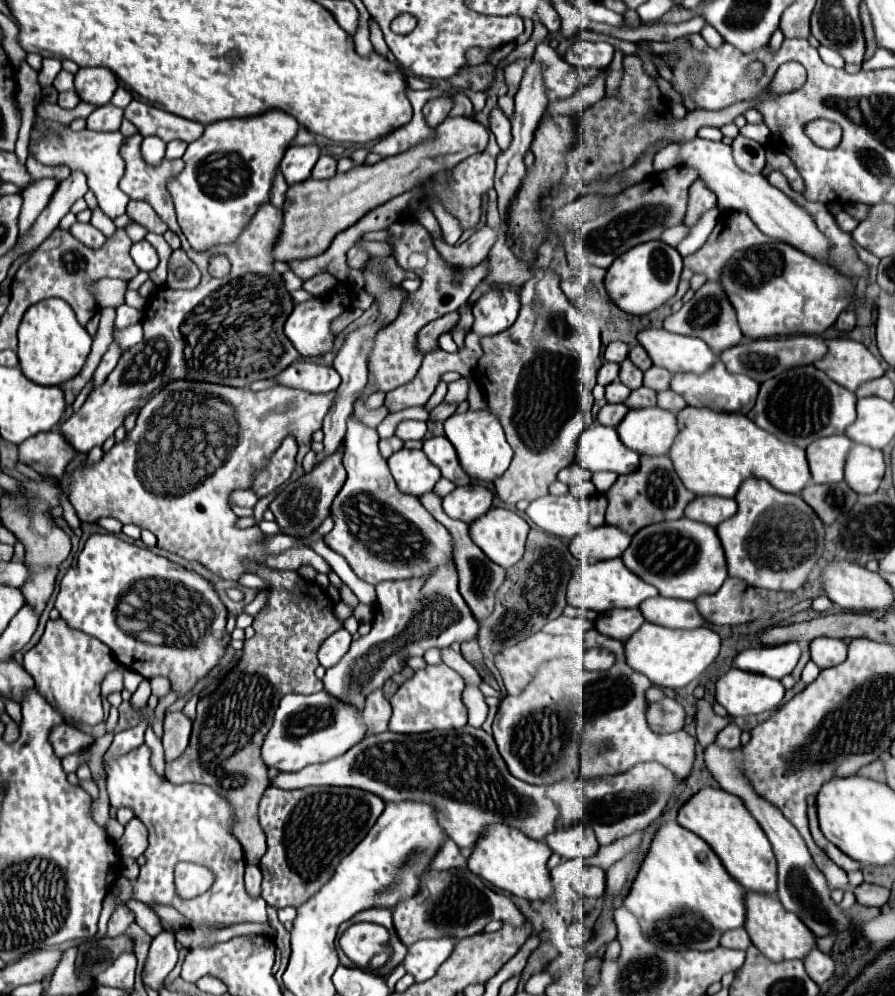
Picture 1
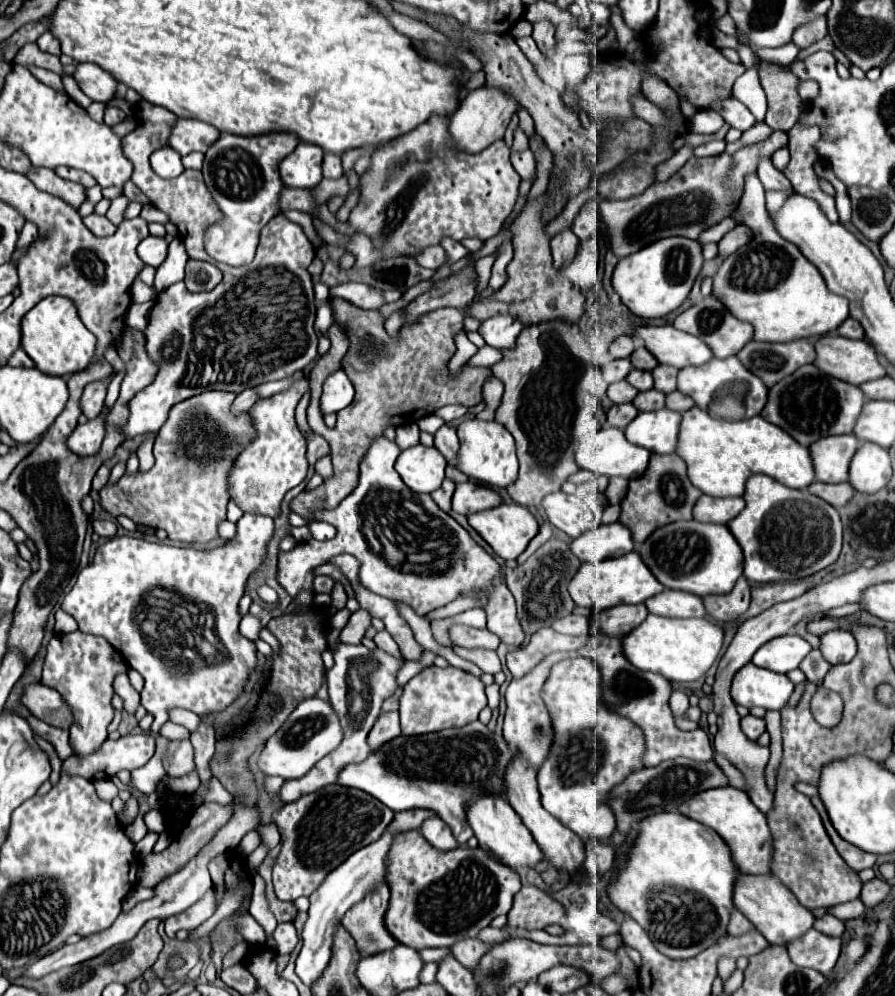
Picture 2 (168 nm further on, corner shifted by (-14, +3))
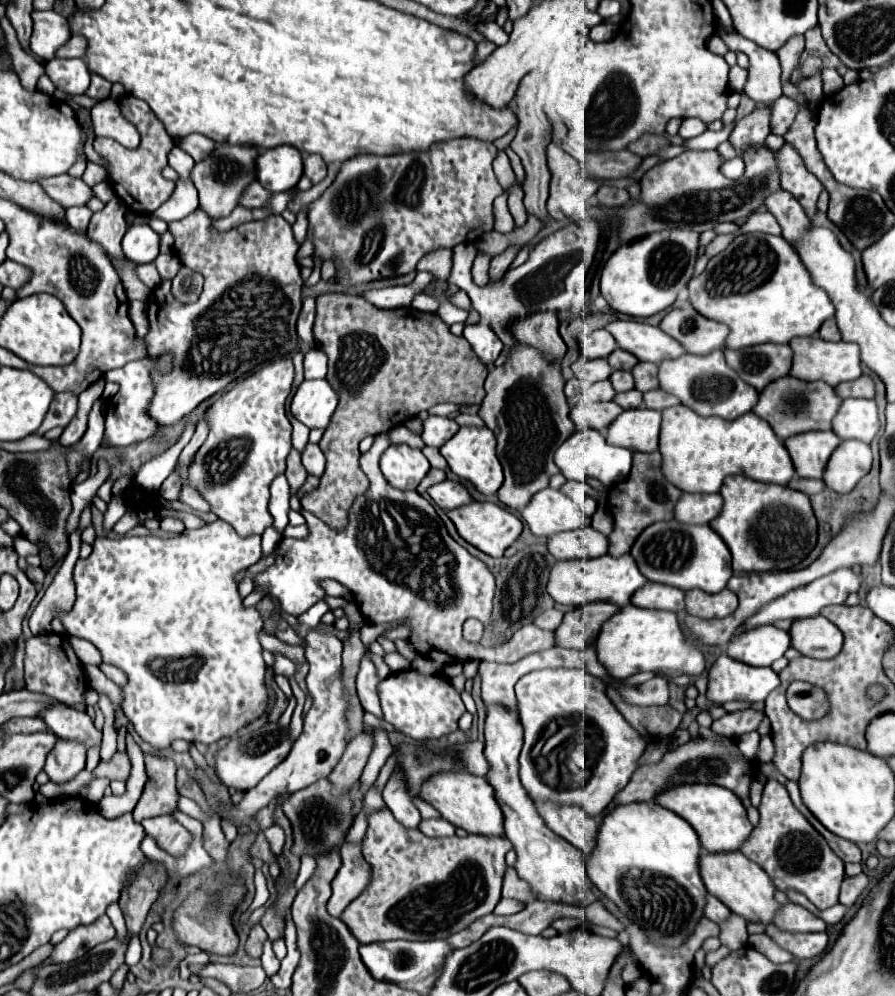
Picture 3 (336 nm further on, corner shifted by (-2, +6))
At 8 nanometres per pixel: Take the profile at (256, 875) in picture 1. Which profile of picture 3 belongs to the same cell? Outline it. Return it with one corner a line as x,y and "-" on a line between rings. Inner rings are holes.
267,940
265,946
263,946
261,962
263,962
261,966
263,966
263,970
265,970
267,976
275,976
275,974
279,972
279,960
275,958
275,954
273,954
273,950
271,950
271,940

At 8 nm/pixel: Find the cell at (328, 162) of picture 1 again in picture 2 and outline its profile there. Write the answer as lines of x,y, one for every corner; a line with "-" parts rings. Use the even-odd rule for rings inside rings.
325,153
323,157
323,177
329,179
337,179
343,175
343,167
341,167
341,157
335,153

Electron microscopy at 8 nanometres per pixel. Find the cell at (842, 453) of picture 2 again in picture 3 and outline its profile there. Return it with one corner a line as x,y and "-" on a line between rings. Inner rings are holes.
803,432
787,438
783,444
801,478
821,478
825,464
839,442
835,432

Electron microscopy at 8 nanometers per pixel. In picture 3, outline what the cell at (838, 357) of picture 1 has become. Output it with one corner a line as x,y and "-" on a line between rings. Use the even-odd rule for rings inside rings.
819,336
809,338
793,338
789,342
793,350
793,364
791,364
791,376
797,376
799,380
823,380
831,386
837,386
839,382
855,380
861,376
861,360
859,360
859,346
847,344
847,342
827,342

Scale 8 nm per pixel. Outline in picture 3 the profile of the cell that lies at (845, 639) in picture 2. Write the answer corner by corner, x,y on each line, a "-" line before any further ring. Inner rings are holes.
825,616
795,620
789,628
791,648
809,658
833,658
843,646
841,630

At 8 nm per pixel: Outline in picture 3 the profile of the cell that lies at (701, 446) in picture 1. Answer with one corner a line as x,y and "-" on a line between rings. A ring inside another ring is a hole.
683,404
671,406
663,410
659,452
663,456
663,476
683,492
719,492
723,478
729,474
743,474
757,482
773,484
787,484
795,474
783,440
753,412
735,420
723,420
719,416
703,418

